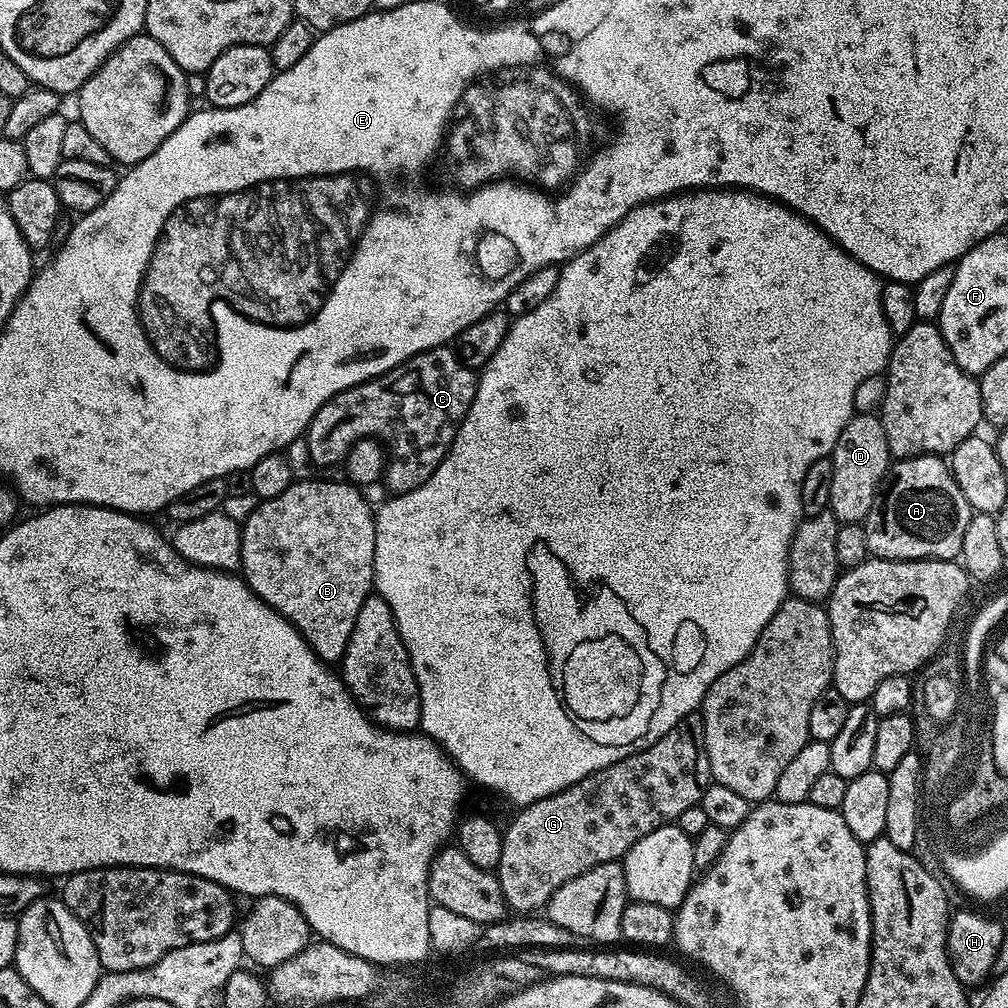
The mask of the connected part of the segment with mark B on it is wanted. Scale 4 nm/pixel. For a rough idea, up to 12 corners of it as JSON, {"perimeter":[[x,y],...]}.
{"perimeter":[[297,479],[241,527],[239,571],[325,662],[373,595],[359,487]]}

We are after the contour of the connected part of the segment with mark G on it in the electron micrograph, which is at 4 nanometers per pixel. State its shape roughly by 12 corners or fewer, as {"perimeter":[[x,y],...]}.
{"perimeter":[[695,711],[648,748],[523,805],[505,905],[679,821],[711,783]]}

